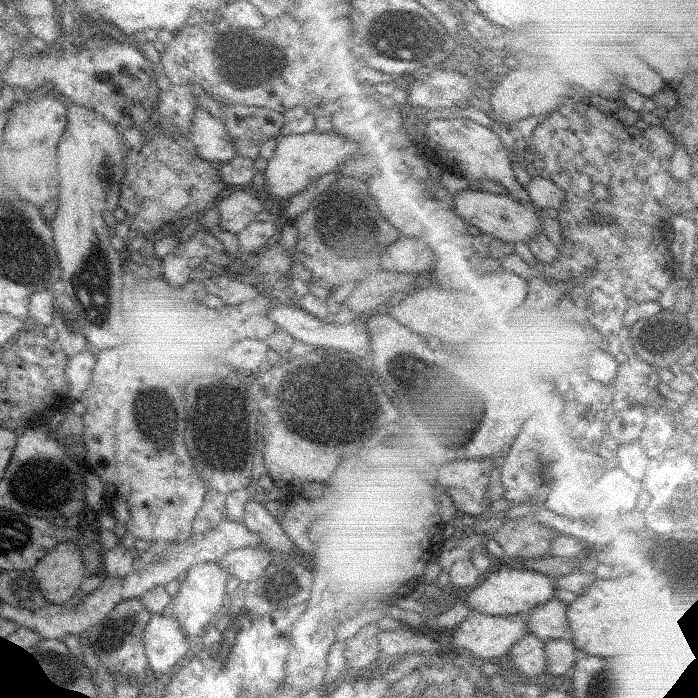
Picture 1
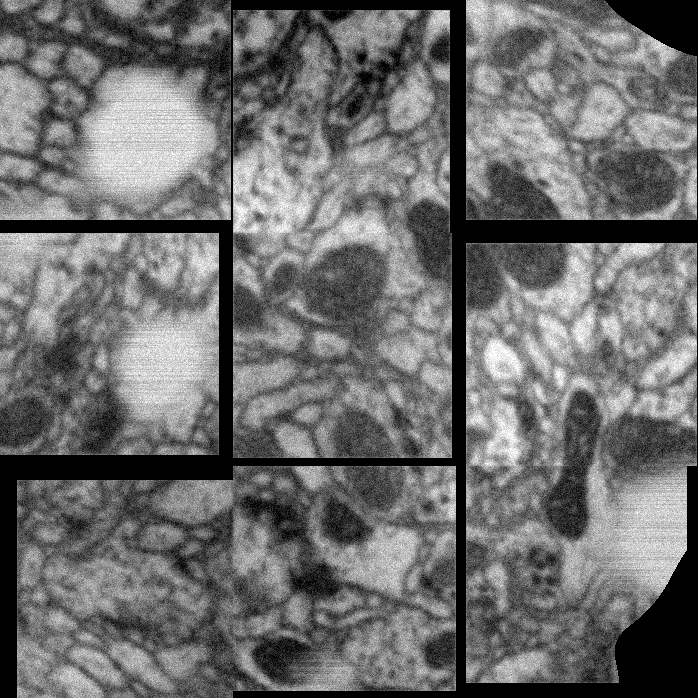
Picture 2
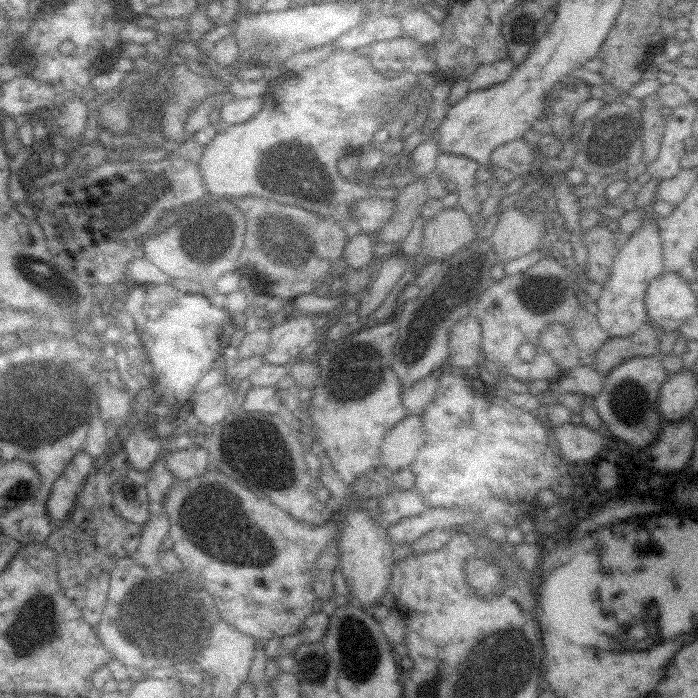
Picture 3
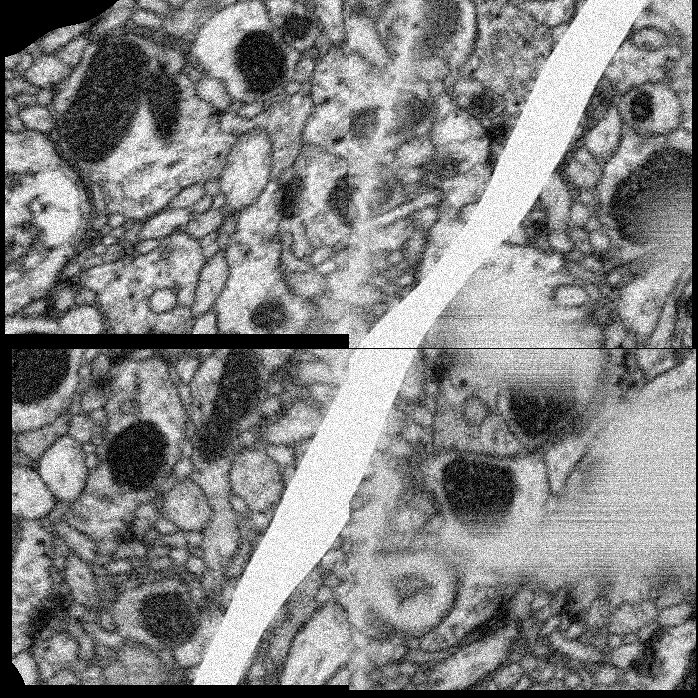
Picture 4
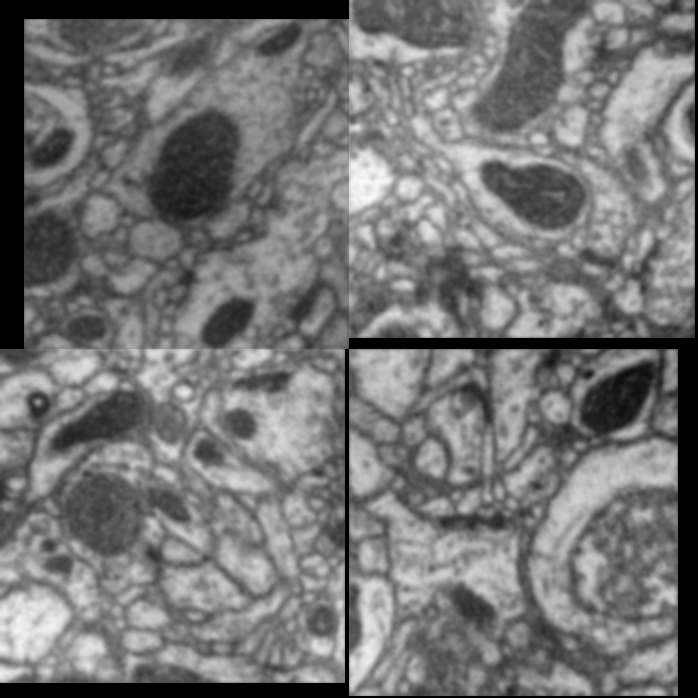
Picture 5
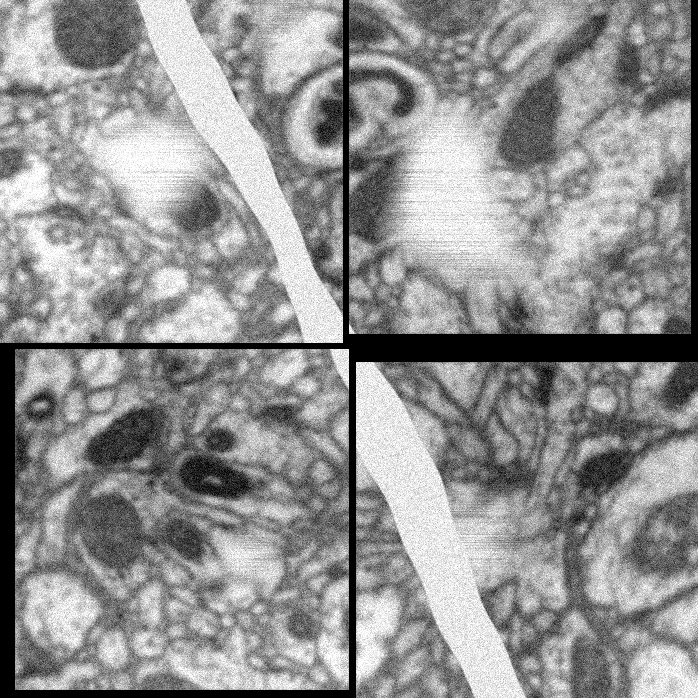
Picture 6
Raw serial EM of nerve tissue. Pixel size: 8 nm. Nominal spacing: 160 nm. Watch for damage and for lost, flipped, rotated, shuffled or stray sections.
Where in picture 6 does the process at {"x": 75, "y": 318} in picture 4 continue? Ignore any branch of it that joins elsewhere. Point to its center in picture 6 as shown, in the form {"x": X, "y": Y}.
{"x": 603, "y": 398}

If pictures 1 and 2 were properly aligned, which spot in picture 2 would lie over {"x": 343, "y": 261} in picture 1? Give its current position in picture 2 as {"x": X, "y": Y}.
{"x": 368, "y": 415}

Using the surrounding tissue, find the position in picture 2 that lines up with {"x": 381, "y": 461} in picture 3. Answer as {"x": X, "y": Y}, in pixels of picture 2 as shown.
{"x": 337, "y": 215}

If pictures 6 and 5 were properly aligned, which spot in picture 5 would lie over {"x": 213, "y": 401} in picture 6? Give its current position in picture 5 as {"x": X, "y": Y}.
{"x": 211, "y": 375}

